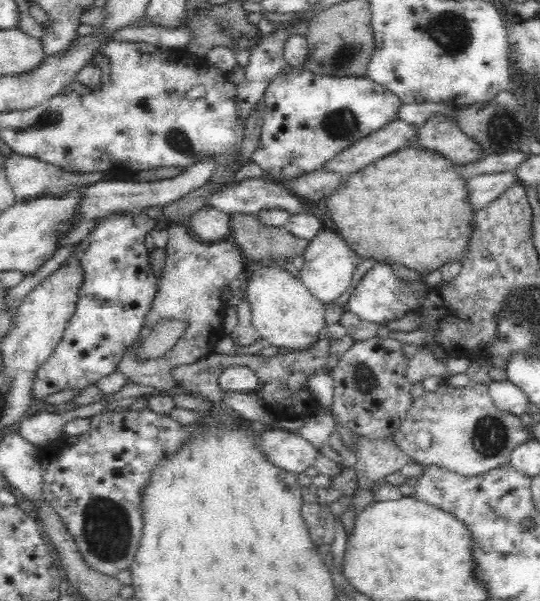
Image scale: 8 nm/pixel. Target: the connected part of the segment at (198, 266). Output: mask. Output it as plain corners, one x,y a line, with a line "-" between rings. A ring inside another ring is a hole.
186,223
179,225
166,226
168,230
168,242
166,244
166,258
163,269
159,272
157,278
157,289
152,297
151,305
148,312
144,315
143,331
136,337
135,342
129,344
124,349
123,357
115,368
115,373
123,375
127,384
134,383
137,385
153,386
159,392
173,392
178,385
177,381
173,380
171,371
179,365
187,365
195,363
209,354
215,353
216,343
225,335
223,319
226,316
224,302
221,300
222,286
227,284
237,277
243,275
244,266
243,258
241,257
240,247
232,240
220,240
217,242
203,242
199,240
187,228
-
161,321
182,321
186,326
181,334
181,337
171,346
171,349
164,353
161,357
143,359
137,356
137,340
144,338
148,331
155,327
155,323

